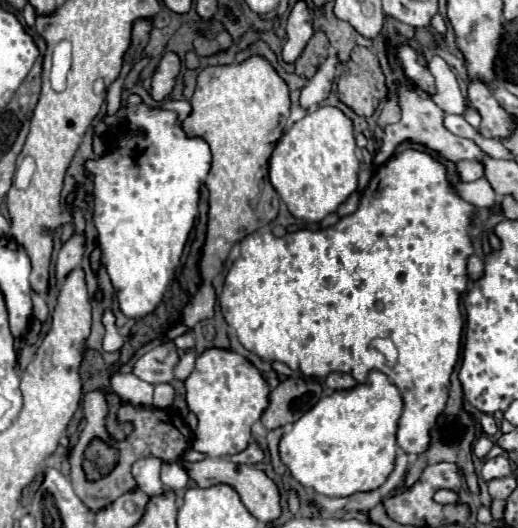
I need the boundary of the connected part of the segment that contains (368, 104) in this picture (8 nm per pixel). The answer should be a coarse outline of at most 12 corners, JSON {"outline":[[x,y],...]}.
{"outline":[[356,47],[338,81],[340,101],[370,117],[386,95],[378,57]]}

